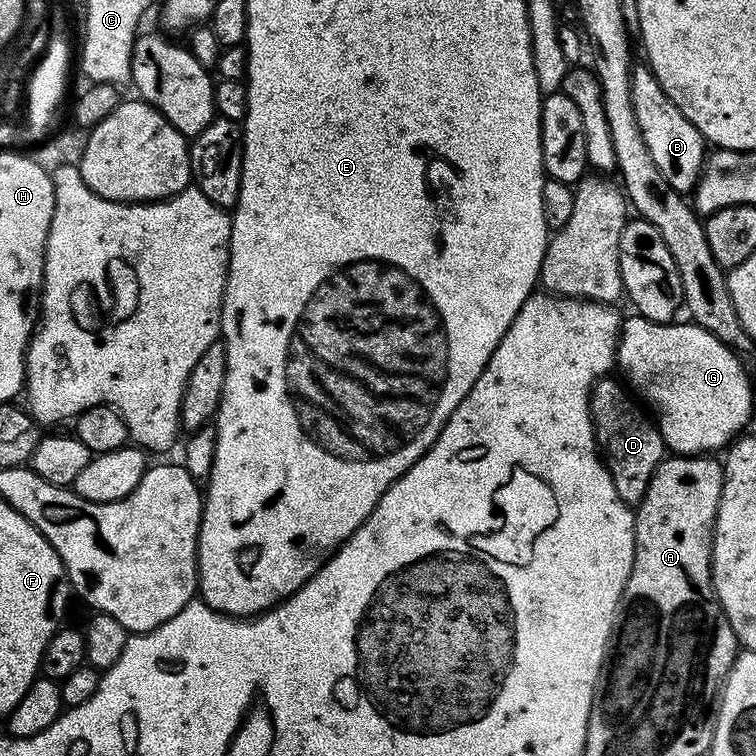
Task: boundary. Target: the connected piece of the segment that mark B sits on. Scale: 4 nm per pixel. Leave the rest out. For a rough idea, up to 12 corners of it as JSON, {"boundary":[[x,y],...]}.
{"boundary":[[651,68],[632,70],[638,130],[681,194],[700,182],[704,135]]}

